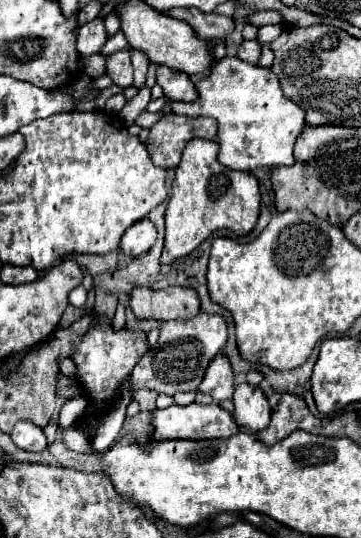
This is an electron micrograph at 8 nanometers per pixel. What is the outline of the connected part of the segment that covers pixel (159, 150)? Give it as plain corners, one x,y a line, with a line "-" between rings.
166,112
152,128
146,140
146,150
152,162
160,168
174,168
180,162
180,154
188,140
216,138
216,120
212,118
192,118
192,116
178,116

